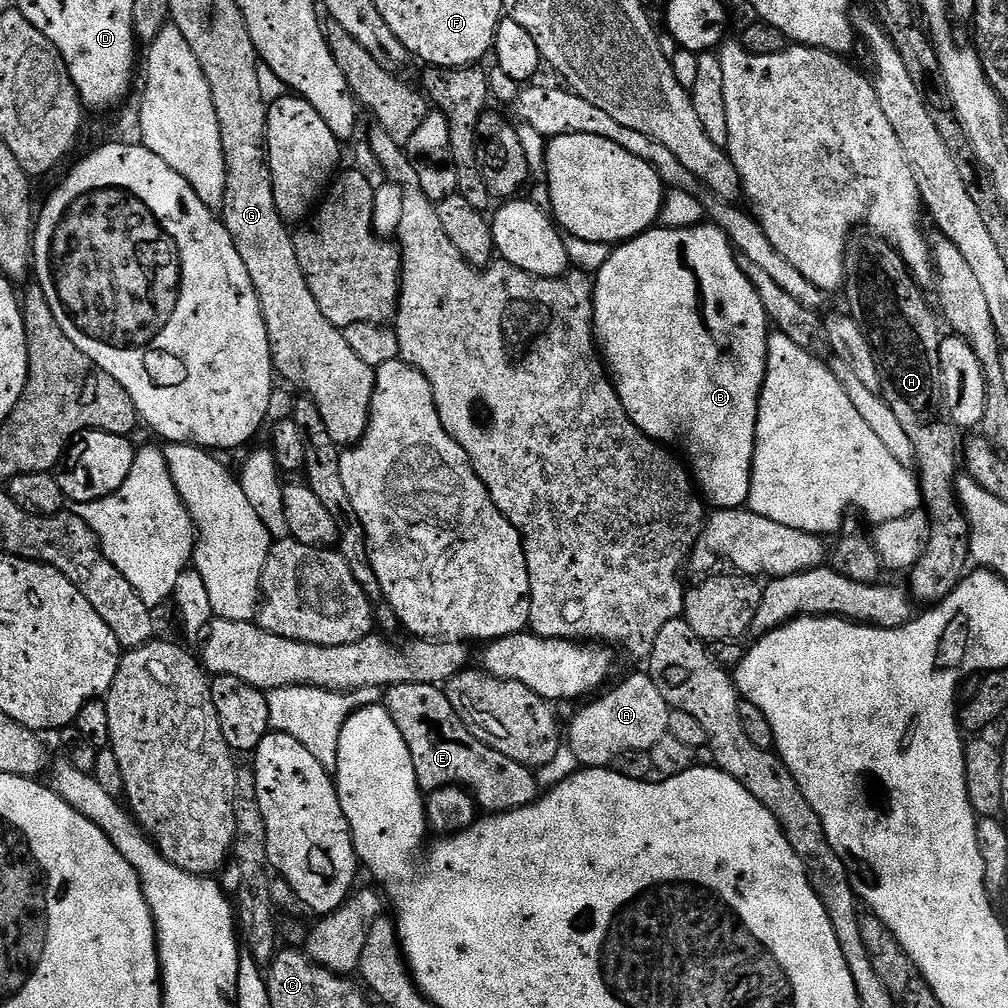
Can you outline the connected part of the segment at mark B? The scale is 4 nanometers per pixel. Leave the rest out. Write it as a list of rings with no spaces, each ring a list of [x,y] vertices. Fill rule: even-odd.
[[[703,222],[693,228],[653,226],[641,236],[636,236],[633,240],[625,240],[609,255],[600,271],[595,273],[592,319],[594,335],[598,341],[602,359],[610,373],[612,383],[616,385],[616,392],[620,396],[622,406],[634,422],[634,426],[638,426],[638,430],[642,430],[651,440],[661,445],[684,444],[685,450],[688,451],[687,463],[690,465],[690,475],[695,487],[699,495],[713,509],[745,507],[752,481],[752,459],[756,449],[756,423],[760,409],[760,395],[764,389],[764,375],[768,369],[770,321],[762,306],[762,298],[758,298],[758,290],[754,290],[750,278],[744,273],[738,253],[728,240],[728,235],[715,224]]]

